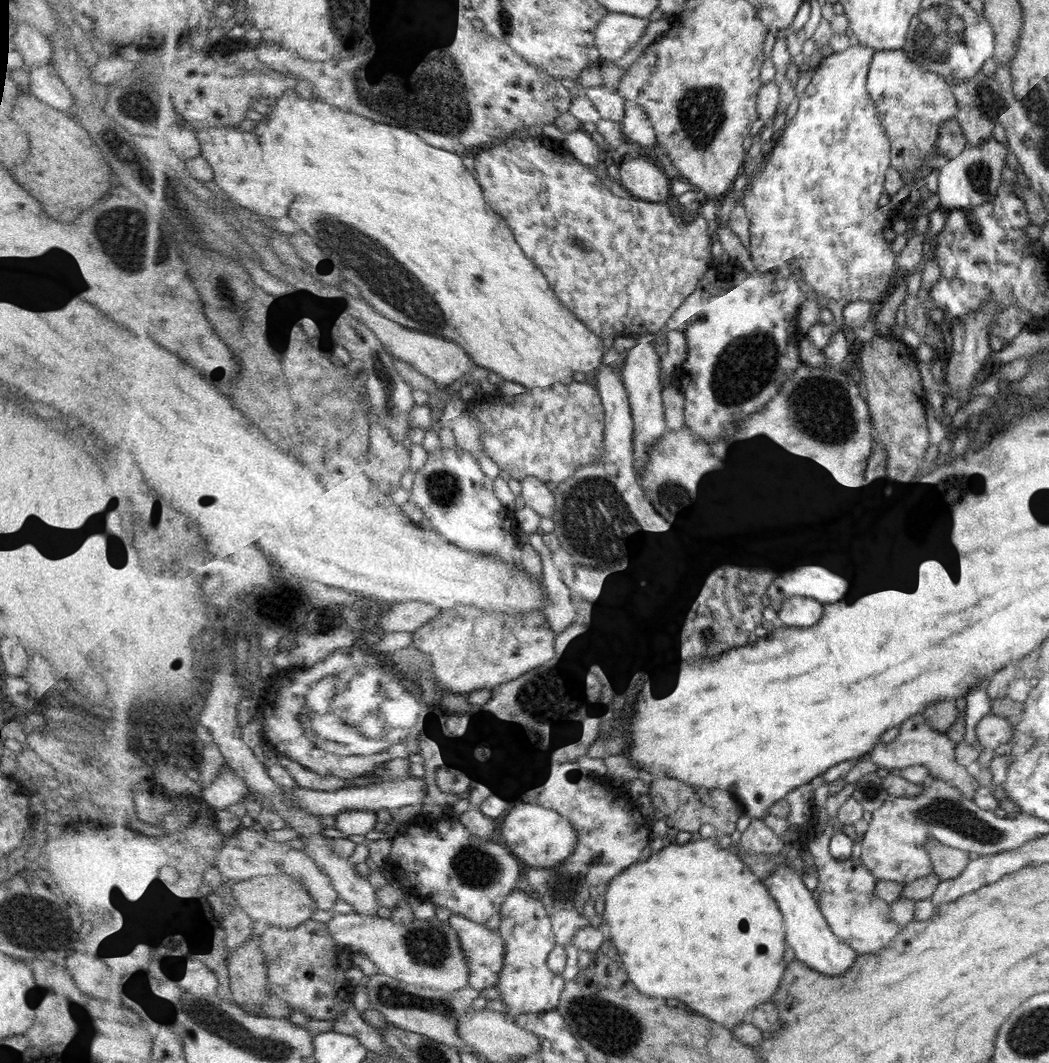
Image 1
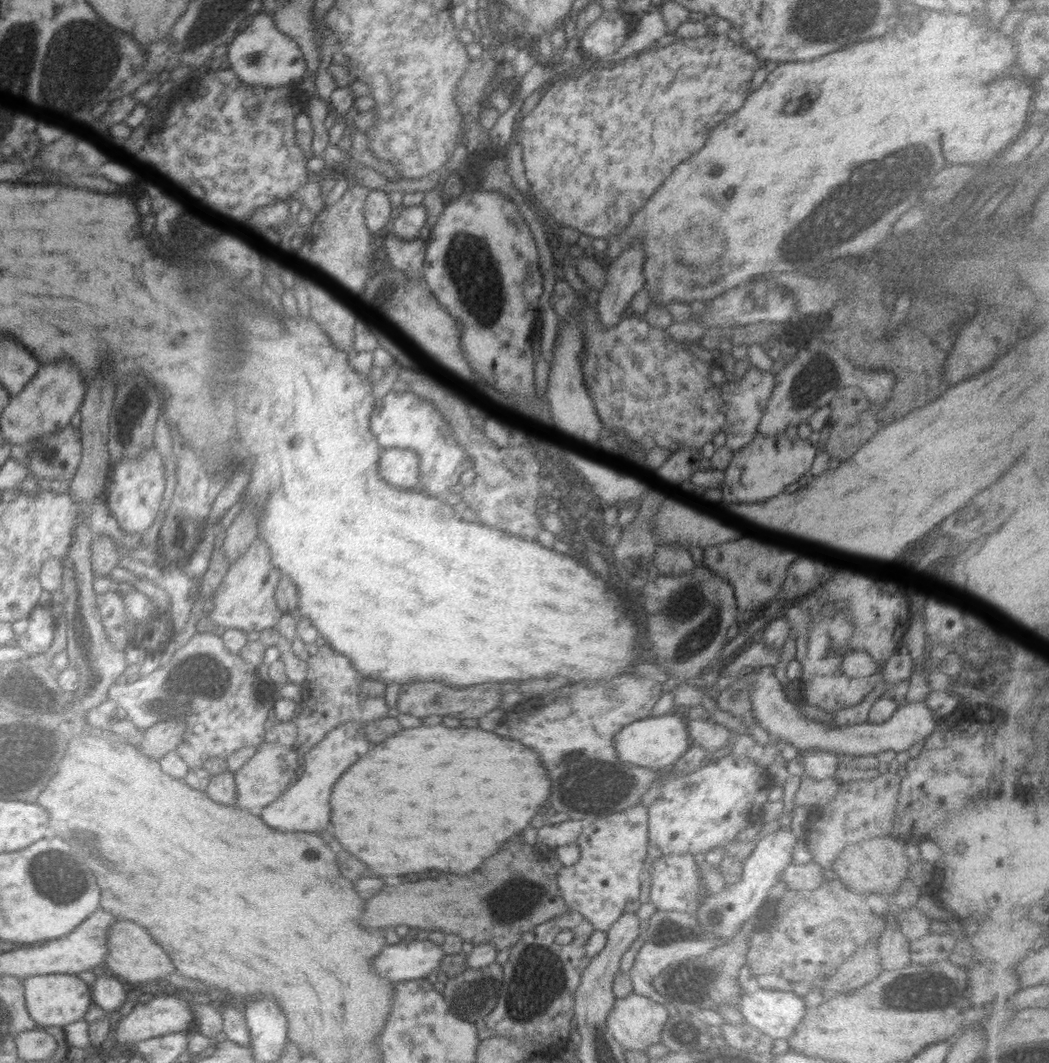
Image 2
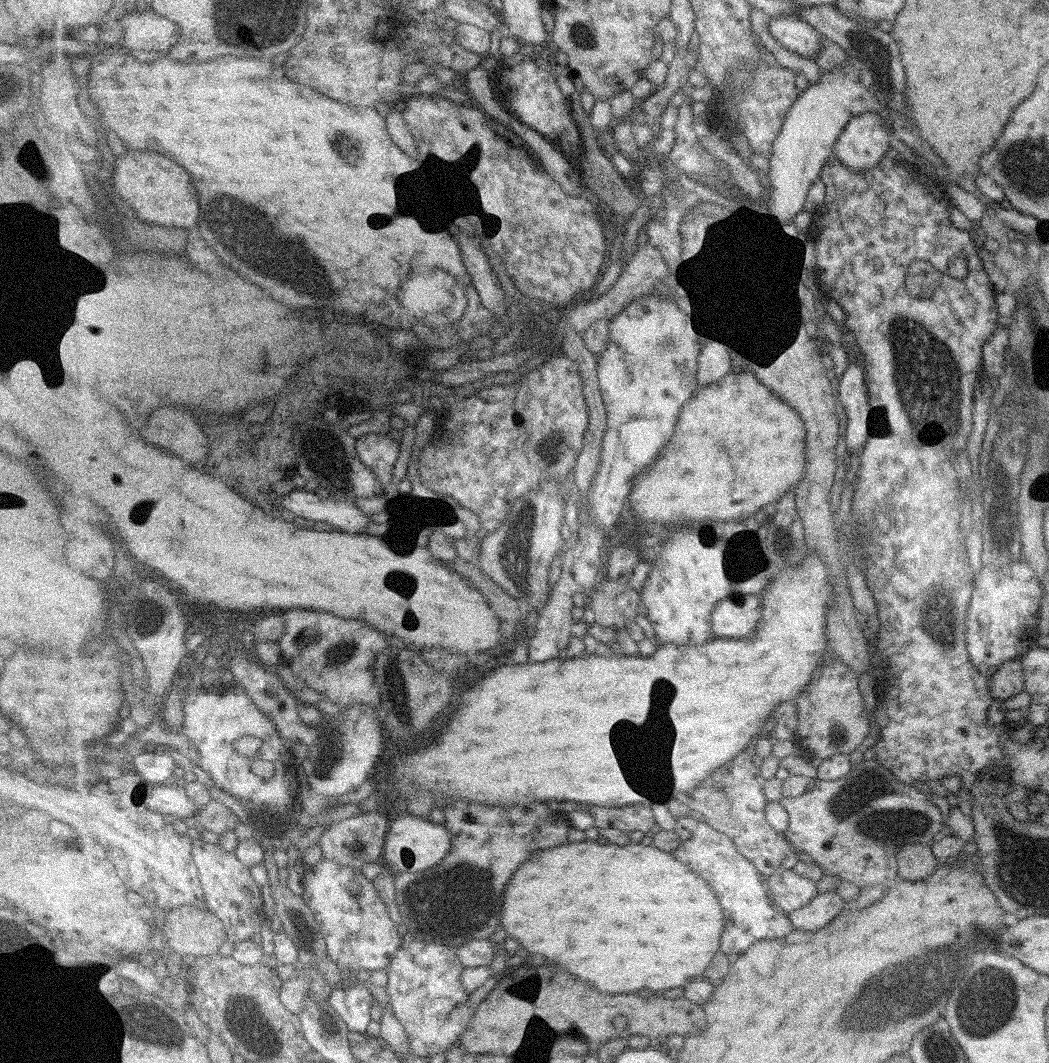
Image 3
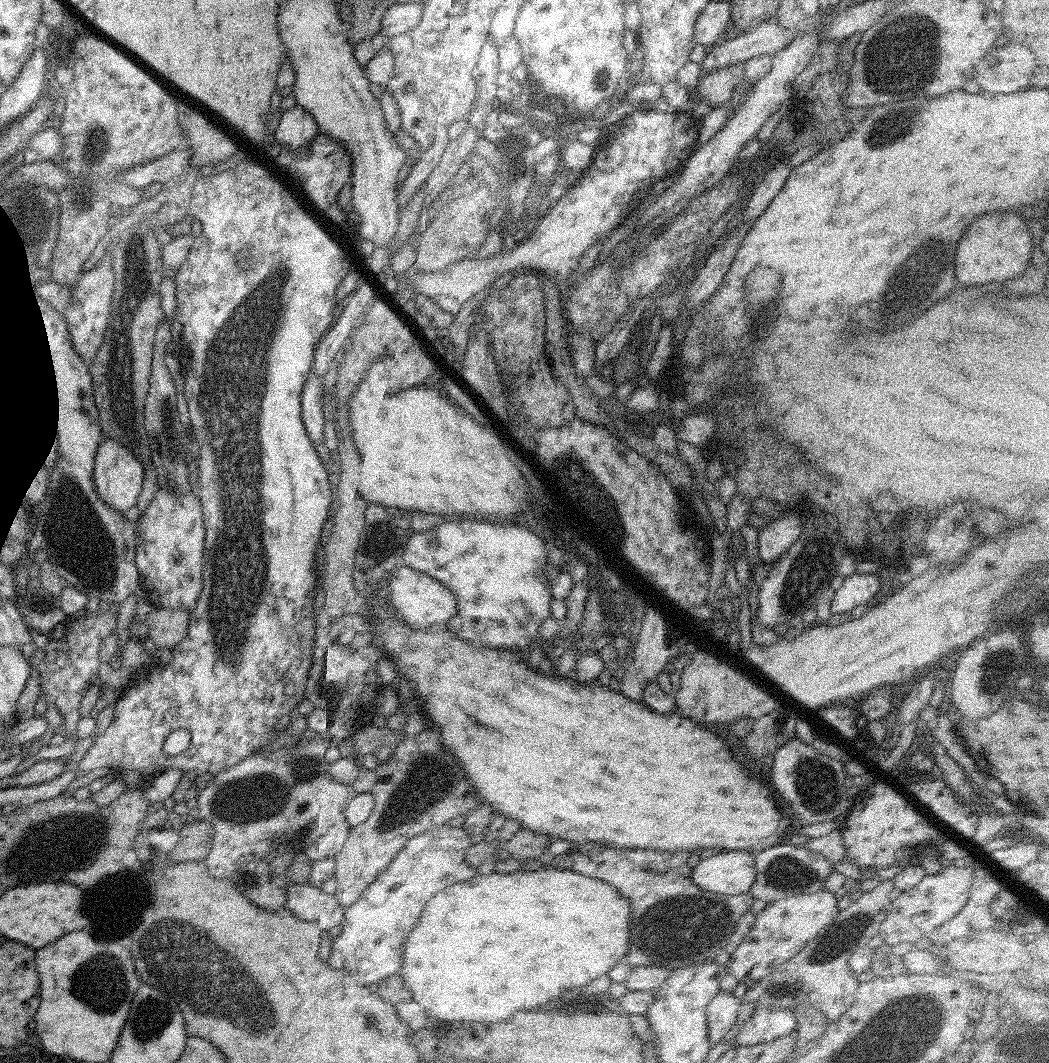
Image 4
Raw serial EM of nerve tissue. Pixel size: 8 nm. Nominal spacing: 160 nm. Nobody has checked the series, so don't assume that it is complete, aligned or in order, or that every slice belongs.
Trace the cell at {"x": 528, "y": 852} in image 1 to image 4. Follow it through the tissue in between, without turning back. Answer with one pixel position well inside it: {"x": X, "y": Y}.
{"x": 727, "y": 873}

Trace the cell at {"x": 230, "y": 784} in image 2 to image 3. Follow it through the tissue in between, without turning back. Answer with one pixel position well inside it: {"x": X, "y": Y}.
{"x": 826, "y": 908}

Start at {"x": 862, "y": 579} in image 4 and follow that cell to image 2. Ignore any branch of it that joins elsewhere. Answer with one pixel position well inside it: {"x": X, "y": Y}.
{"x": 762, "y": 469}

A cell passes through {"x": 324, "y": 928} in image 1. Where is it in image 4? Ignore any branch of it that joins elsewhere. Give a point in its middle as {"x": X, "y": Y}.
{"x": 896, "y": 1027}

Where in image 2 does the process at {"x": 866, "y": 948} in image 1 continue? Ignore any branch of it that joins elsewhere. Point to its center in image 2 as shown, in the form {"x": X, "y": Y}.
{"x": 271, "y": 769}

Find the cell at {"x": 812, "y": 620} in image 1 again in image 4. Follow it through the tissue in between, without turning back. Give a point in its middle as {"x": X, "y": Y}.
{"x": 419, "y": 601}

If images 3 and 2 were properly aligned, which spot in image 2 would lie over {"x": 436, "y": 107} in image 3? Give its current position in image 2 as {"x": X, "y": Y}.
{"x": 718, "y": 51}

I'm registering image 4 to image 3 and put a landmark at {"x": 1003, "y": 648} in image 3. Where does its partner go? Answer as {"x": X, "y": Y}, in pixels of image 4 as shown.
{"x": 175, "y": 603}

